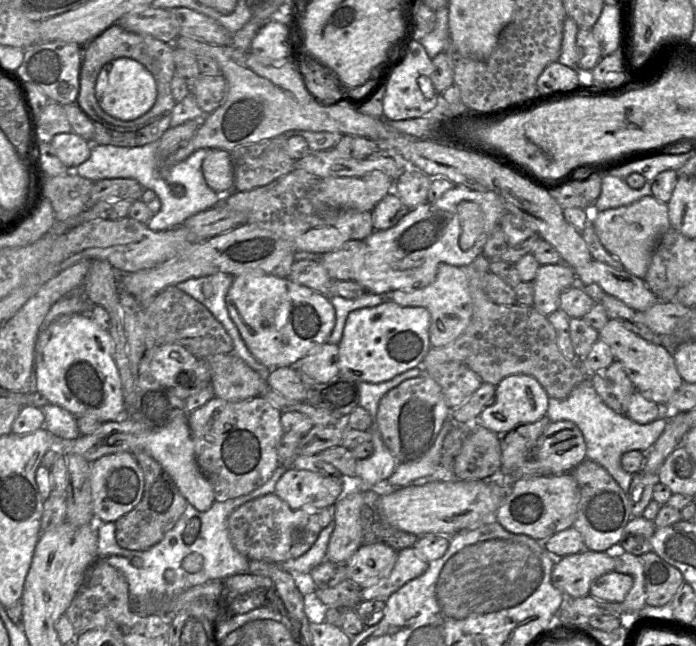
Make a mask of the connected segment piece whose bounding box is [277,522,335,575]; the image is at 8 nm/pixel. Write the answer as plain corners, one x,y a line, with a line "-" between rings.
334,522
330,523
322,529
317,540
306,553
298,558
277,564
280,564
280,567
286,572
308,575
313,568
326,559
328,544
334,528

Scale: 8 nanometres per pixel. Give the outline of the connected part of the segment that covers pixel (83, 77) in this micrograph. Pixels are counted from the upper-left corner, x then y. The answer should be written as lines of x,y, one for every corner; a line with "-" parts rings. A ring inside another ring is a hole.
118,23
111,25
103,33
90,41
89,44
79,45
79,50
81,54
81,67
79,76
79,93
75,103
81,109
84,109
88,115
96,117
96,111
91,106
91,103
100,108
95,96
95,85
99,72
105,64
115,59
130,58
139,62
153,75
158,87
159,69
155,60
148,53
143,36
124,29

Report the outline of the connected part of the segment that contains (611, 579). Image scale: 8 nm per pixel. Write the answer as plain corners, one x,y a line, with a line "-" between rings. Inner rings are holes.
611,571
592,583
589,595
601,601
622,603
631,587
631,576

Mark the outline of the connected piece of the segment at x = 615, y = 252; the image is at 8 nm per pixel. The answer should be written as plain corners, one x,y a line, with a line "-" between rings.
652,195
642,197
638,201
626,206
607,209
601,212
592,212
591,221
605,249
621,262
624,270
640,279
644,279
648,271
652,254
659,240
671,228
667,203
658,201

